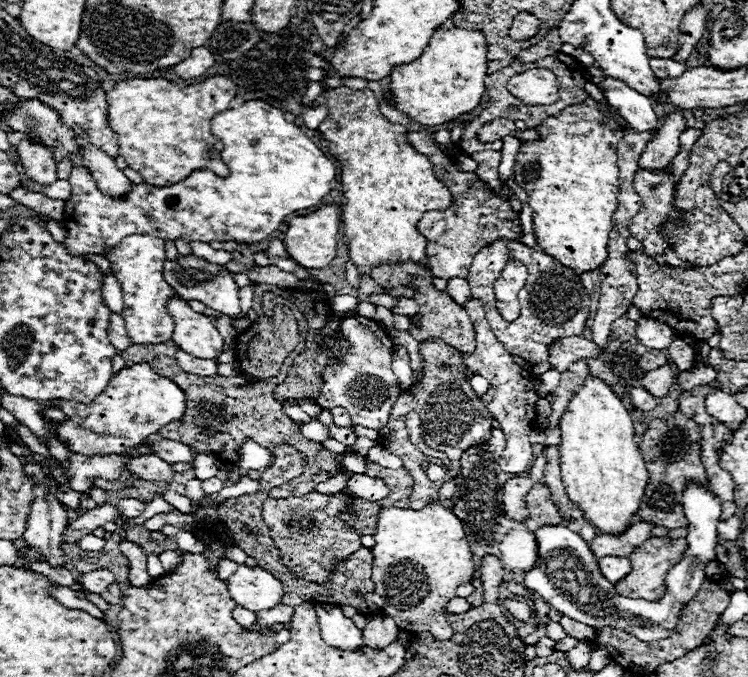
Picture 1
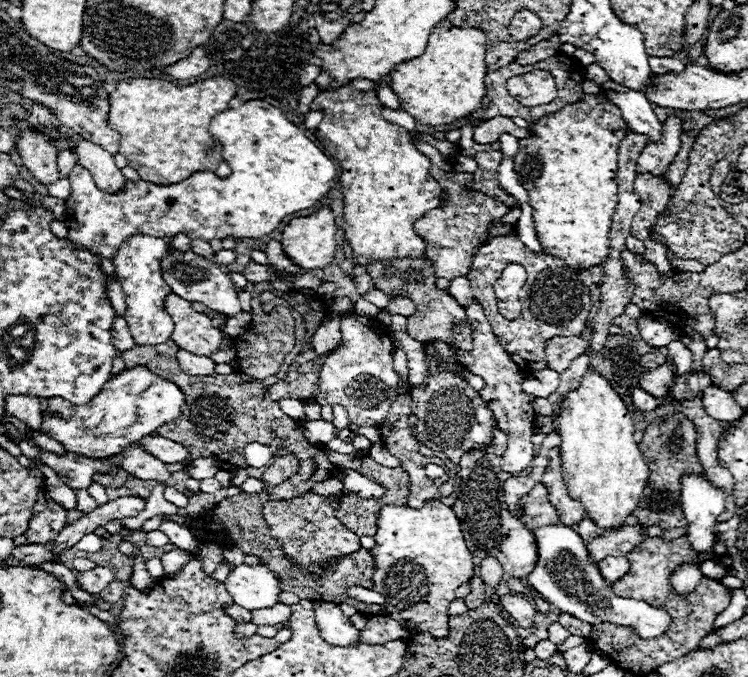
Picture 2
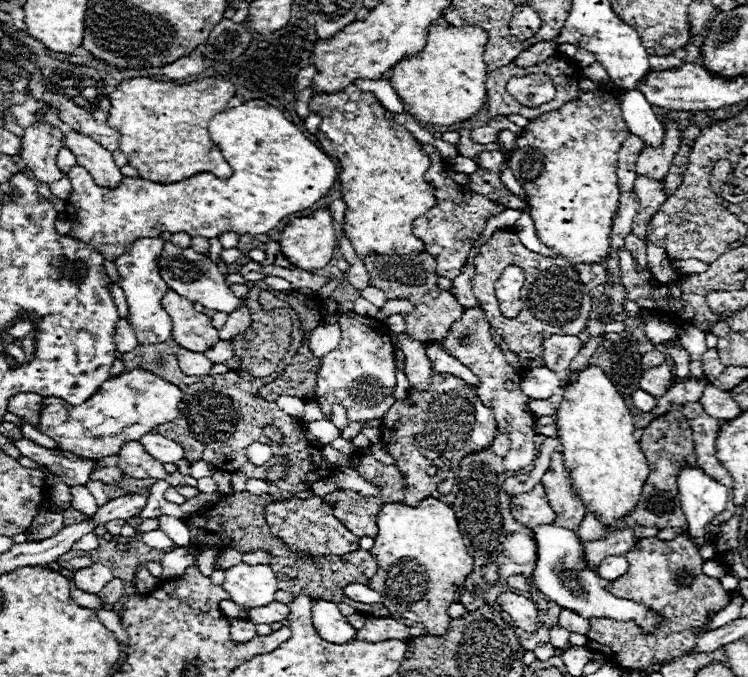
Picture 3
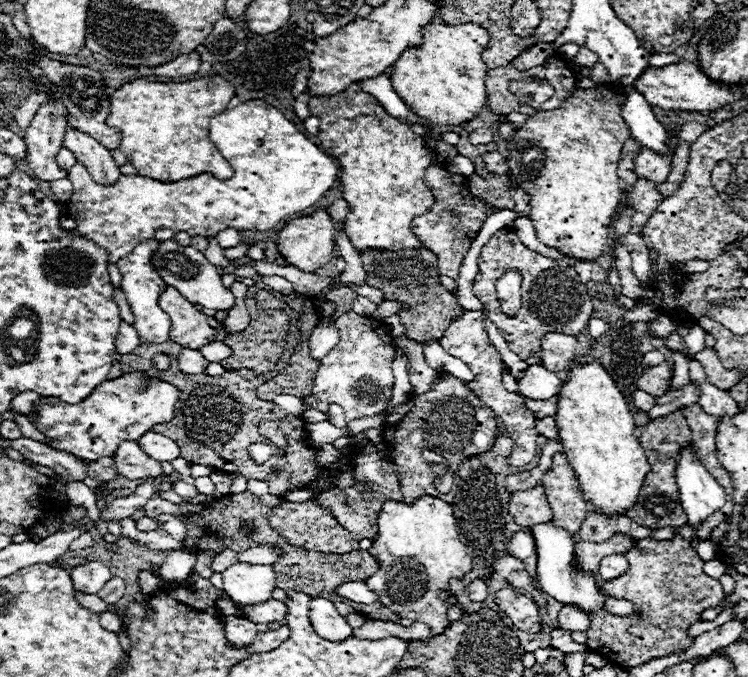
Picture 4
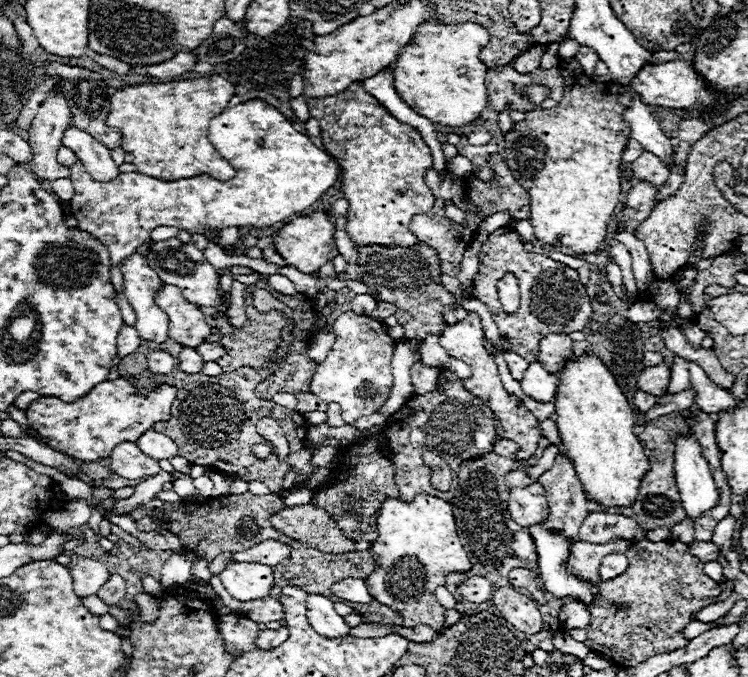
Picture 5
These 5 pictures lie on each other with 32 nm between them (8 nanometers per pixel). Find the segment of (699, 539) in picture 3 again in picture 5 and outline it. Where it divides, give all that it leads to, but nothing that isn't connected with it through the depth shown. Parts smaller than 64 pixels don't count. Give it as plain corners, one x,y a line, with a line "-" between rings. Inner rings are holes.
690,432
690,436
676,440
674,452
676,484
680,488
682,506
688,516
696,518
710,510
718,502
718,488
710,474
708,462
702,456
702,446

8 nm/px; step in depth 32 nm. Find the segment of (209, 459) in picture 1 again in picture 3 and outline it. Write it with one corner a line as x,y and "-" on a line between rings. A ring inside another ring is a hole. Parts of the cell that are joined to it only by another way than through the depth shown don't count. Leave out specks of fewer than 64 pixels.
192,462
190,464
190,472
192,472
192,478
202,478
202,476
212,476
216,472
216,468
212,464
204,464
204,462

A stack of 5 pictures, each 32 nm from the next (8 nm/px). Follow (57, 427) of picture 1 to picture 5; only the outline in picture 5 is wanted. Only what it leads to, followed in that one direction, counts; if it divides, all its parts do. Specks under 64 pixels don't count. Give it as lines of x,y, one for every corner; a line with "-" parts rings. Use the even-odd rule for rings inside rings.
118,378
112,382
100,382
90,394
78,398
78,402
38,398
26,410
26,420
38,432
38,442
76,460
96,462
112,454
120,442
136,442
156,422
170,418
170,406
176,398
174,386
160,384
148,398
136,396
130,390
134,390
134,384
128,378

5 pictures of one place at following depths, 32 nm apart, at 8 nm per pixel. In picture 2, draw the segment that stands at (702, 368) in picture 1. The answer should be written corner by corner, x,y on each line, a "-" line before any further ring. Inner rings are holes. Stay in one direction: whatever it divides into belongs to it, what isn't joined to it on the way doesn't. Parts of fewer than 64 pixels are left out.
700,372
700,374
686,374
686,376
678,376
670,394
676,402
682,402
682,400
690,400
690,398
696,398
704,388
708,388
712,384
710,376
706,372

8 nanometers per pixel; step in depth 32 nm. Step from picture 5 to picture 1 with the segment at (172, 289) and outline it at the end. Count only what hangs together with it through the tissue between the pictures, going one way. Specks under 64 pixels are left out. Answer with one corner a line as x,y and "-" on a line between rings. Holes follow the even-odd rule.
170,298
168,310
176,326
172,340
180,350
196,358
214,358
222,352
224,340
208,316
194,312
188,302
180,298

